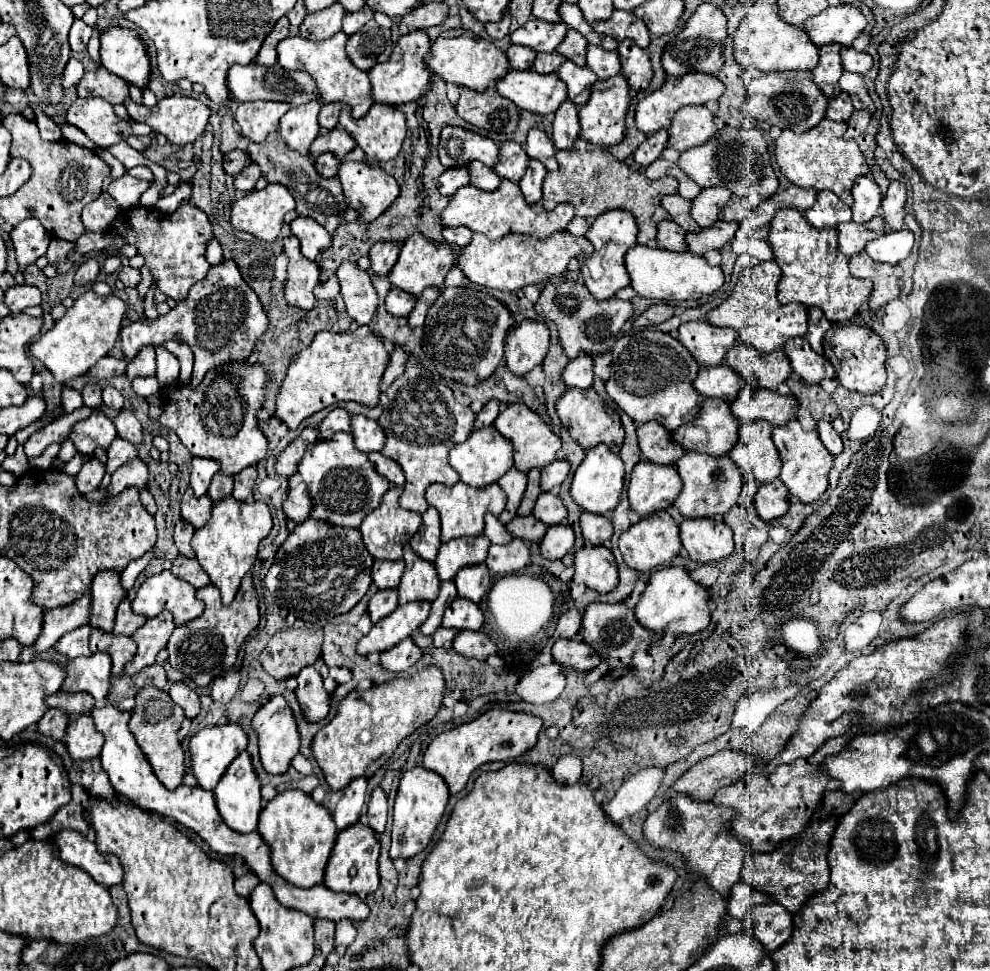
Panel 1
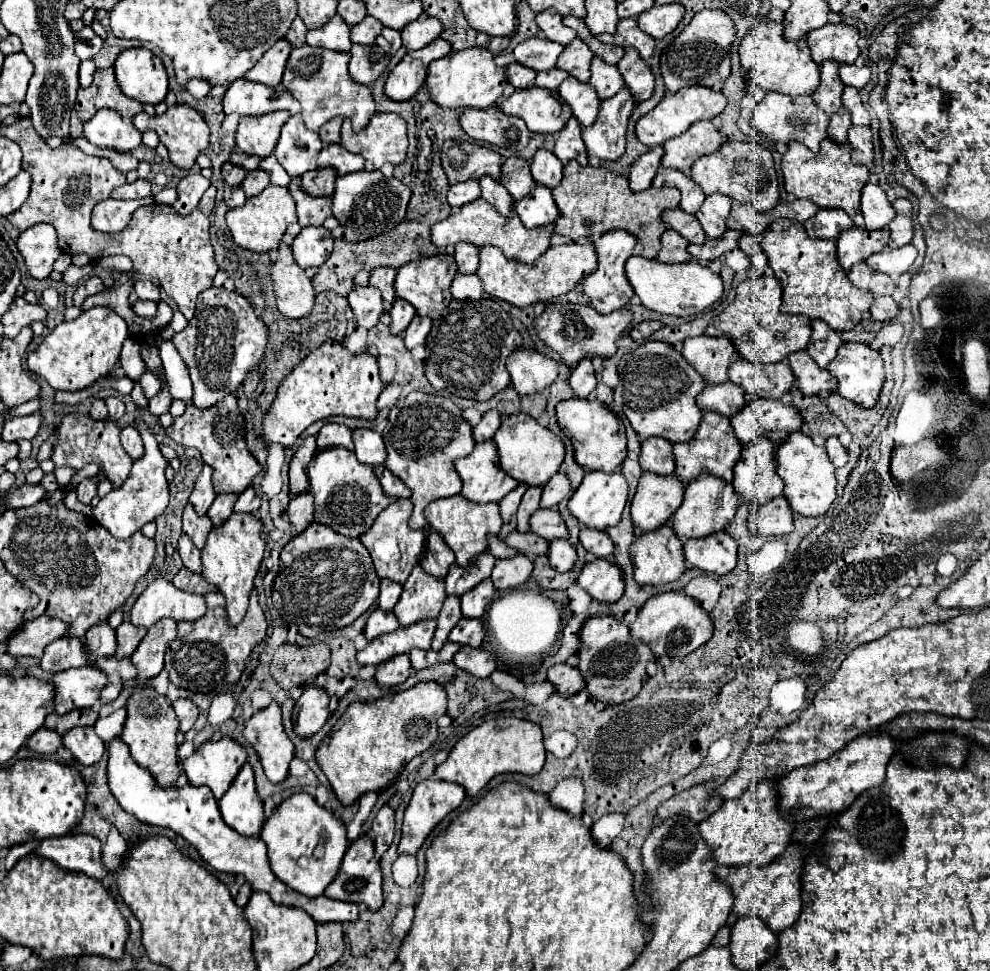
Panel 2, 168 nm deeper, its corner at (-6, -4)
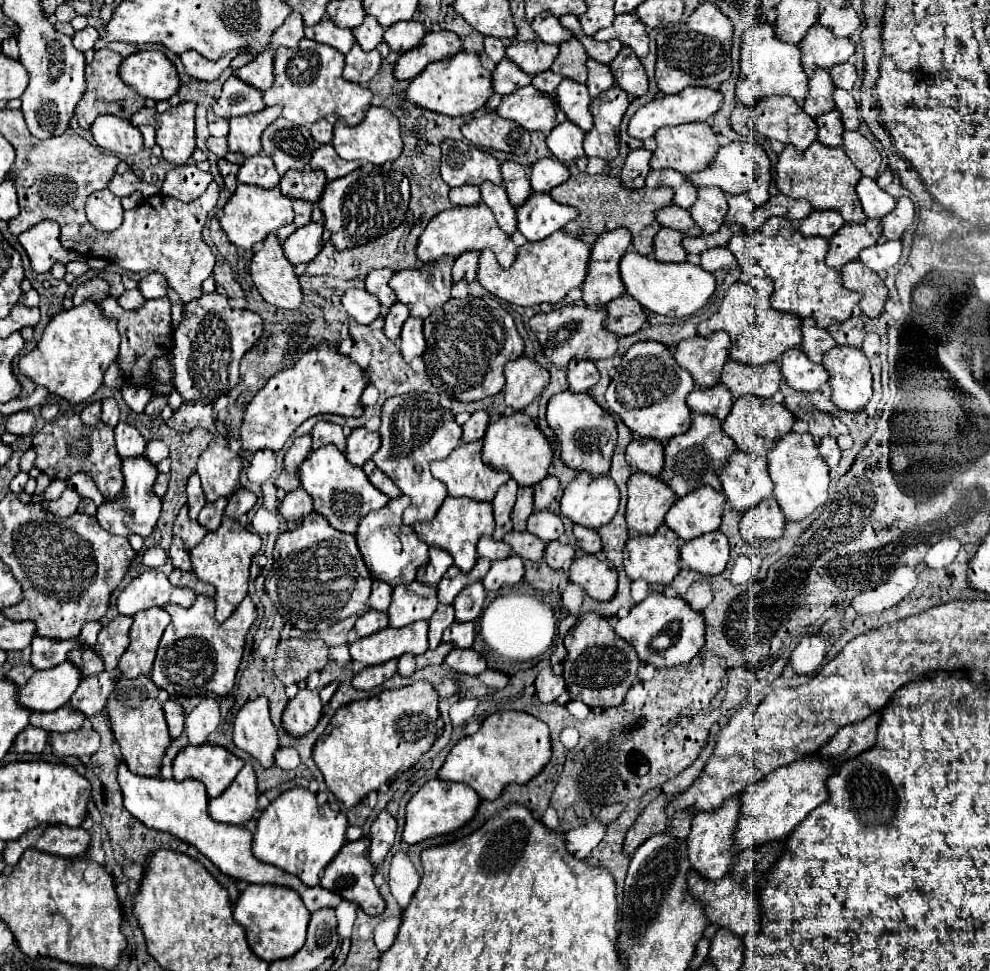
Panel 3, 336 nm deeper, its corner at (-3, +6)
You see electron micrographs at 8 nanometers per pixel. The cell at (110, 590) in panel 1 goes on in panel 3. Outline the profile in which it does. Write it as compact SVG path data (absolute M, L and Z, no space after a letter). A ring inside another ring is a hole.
M81 645L79 649L73 649L67 659L83 669L83 677L93 675L93 673L101 673L101 669L103 669L103 659L99 657L99 653L93 647Z

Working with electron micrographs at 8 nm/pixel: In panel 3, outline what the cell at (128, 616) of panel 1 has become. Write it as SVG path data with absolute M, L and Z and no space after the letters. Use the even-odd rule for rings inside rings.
M119 615L119 617L113 619L109 625L105 625L103 631L99 633L97 651L99 651L101 659L105 661L105 669L107 669L107 671L111 671L111 669L117 667L119 657L121 657L123 651L127 649L131 625L133 625L133 617Z

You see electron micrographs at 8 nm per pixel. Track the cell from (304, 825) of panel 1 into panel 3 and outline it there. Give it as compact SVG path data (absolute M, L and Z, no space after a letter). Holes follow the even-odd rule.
M295 787L281 793L257 819L257 831L253 833L253 853L259 861L271 863L295 877L305 885L319 885L323 869L345 845L347 817L341 811L319 805L315 793L305 787Z

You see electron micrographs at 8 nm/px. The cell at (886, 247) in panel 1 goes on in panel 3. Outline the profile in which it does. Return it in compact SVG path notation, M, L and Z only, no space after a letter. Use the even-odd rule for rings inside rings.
M885 241L885 243L877 243L873 247L863 249L861 255L859 255L859 259L867 267L875 269L877 273L881 273L881 271L891 269L893 263L897 265L899 259L901 259L901 253L903 253L901 241Z

